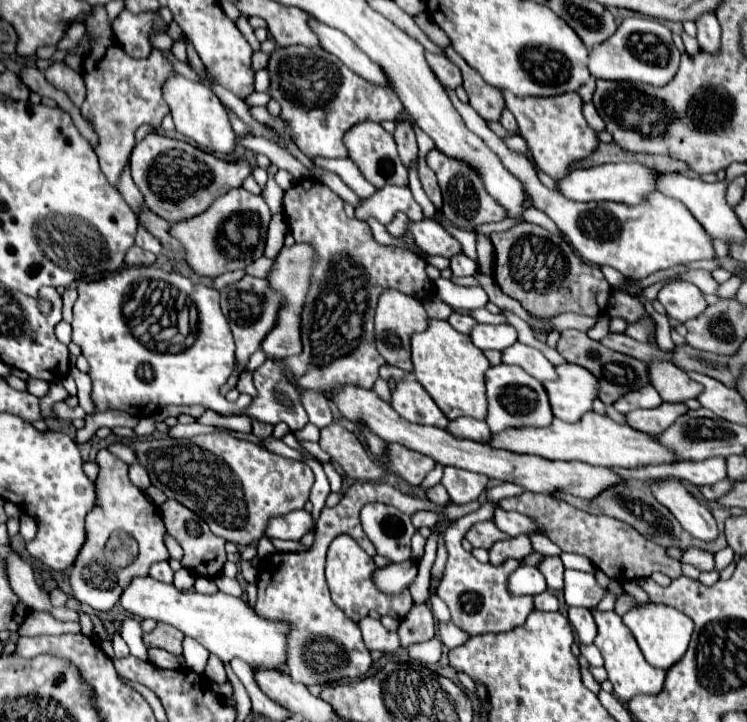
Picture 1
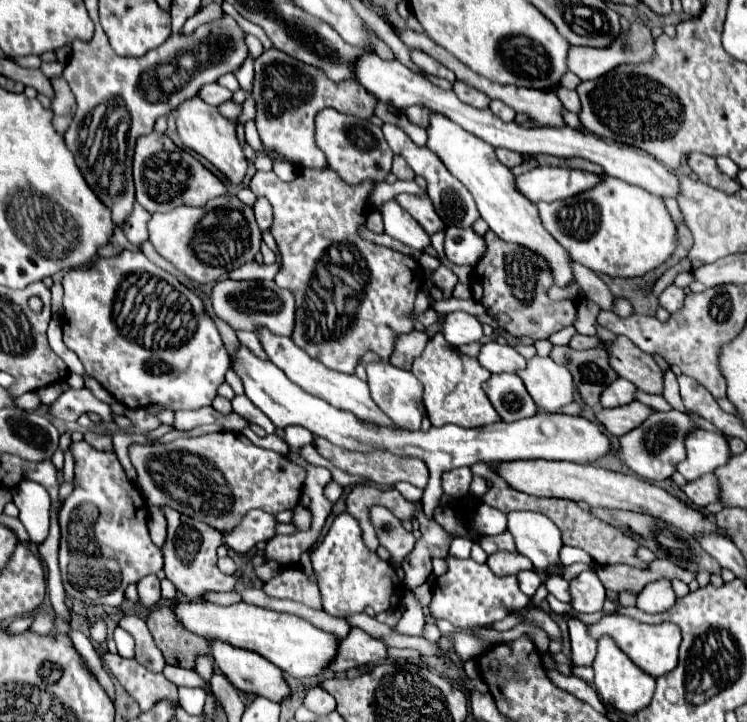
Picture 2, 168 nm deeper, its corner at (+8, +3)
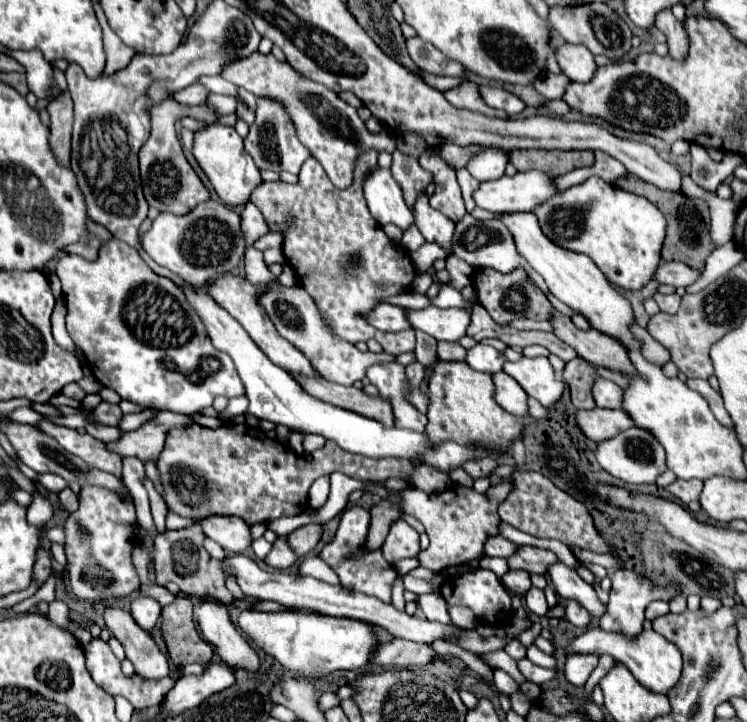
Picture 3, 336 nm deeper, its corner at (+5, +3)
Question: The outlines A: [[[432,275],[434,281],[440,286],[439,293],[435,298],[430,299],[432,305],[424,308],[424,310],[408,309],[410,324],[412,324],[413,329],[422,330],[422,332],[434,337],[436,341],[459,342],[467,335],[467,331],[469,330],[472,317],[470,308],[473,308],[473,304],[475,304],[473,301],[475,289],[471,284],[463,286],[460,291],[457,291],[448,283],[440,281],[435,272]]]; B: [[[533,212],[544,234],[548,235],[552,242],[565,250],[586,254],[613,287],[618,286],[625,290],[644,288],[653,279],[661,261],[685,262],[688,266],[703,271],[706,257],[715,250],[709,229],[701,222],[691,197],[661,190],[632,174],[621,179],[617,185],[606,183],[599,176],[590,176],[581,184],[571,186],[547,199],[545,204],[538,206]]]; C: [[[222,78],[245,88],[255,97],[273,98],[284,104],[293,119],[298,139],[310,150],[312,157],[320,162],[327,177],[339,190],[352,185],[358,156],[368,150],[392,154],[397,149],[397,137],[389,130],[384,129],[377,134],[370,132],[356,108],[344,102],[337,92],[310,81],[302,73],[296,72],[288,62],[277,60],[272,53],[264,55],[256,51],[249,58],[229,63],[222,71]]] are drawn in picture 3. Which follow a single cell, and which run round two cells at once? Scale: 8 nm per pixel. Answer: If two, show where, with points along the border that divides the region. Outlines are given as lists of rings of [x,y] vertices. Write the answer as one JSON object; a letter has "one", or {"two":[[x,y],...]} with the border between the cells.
{"A":{"two":[[460,291],[465,306],[444,309],[432,305]]},"B":{"two":[[617,185],[643,195],[663,214],[666,227],[660,252],[662,260]]},"C":"one"}

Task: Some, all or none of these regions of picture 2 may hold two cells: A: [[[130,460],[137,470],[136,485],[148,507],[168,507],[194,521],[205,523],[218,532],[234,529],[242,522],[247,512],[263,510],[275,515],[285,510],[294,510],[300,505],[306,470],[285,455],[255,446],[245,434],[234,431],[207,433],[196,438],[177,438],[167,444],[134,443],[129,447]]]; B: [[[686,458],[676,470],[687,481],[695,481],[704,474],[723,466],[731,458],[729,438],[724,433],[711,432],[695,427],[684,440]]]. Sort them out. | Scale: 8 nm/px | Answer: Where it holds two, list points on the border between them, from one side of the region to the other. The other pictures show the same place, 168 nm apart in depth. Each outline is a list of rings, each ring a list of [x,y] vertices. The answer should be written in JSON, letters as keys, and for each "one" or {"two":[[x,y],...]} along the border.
{"A":"one","B":"one"}

